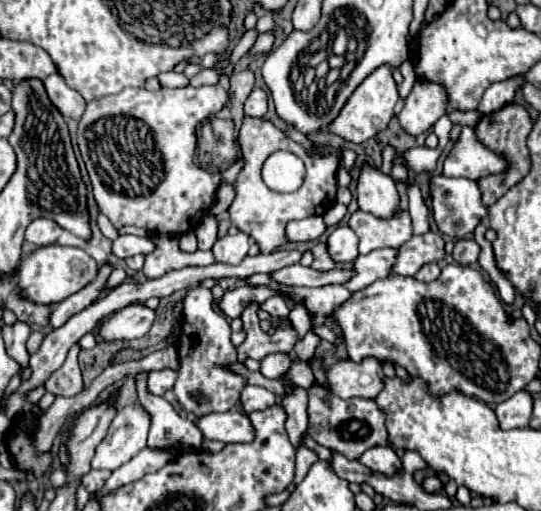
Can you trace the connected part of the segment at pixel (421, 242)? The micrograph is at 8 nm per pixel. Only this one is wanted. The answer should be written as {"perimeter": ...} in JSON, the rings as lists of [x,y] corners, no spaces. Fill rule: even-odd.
{"perimeter":[[[424,233],[412,235],[402,247],[398,247],[396,265],[392,267],[392,275],[416,275],[416,271],[432,261],[440,261],[444,257],[444,239],[440,233]]]}

